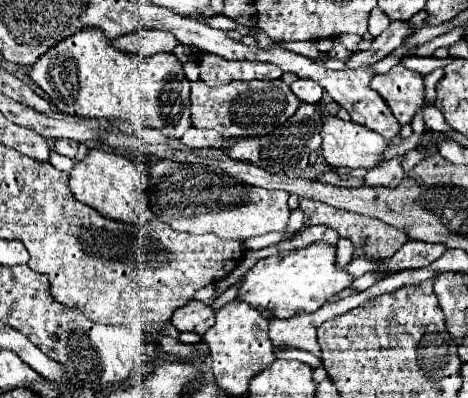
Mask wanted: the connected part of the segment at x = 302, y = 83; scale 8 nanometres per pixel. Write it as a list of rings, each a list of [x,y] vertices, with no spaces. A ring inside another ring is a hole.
[[[295,80],[291,84],[293,94],[307,104],[319,104],[321,96],[323,96],[323,88],[317,82],[307,82],[307,80]]]

